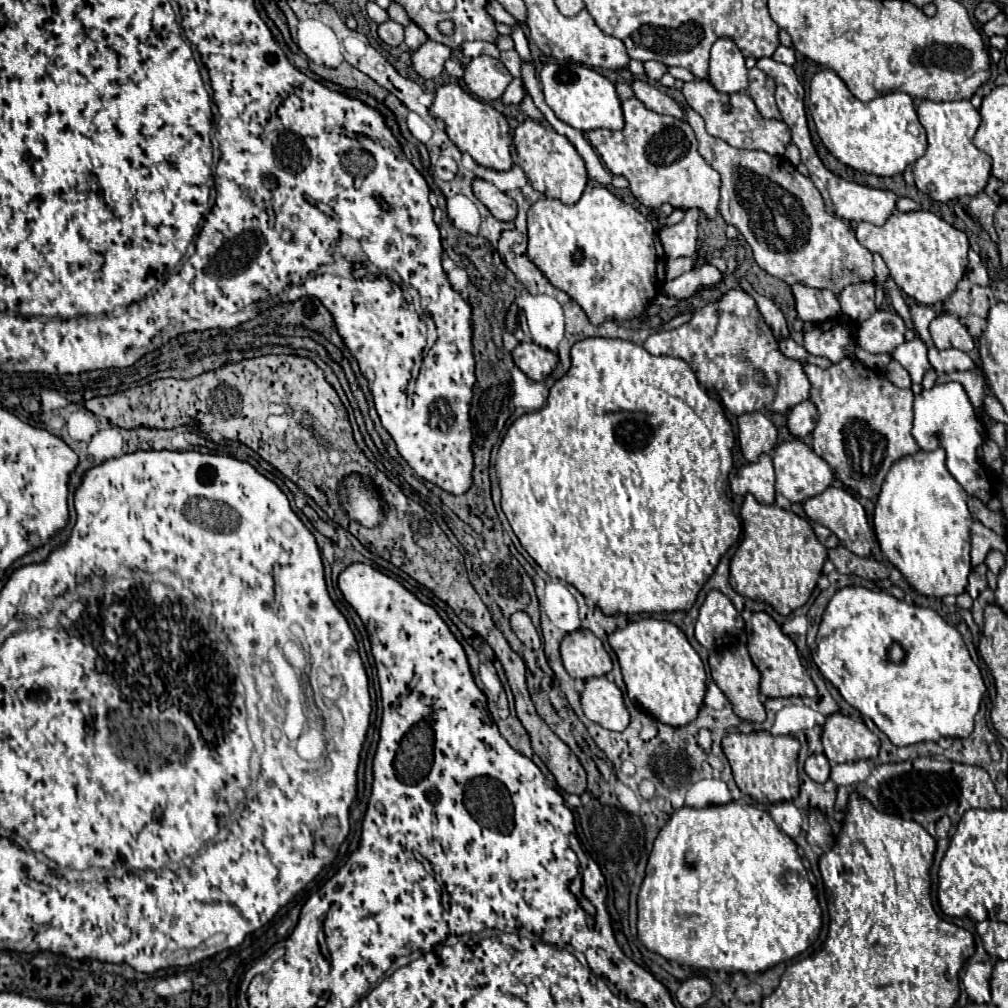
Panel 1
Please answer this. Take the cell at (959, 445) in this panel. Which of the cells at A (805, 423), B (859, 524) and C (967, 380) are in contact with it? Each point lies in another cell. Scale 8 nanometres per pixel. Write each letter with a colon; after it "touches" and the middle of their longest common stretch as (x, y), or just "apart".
A: apart
B: apart
C: touches (964, 391)

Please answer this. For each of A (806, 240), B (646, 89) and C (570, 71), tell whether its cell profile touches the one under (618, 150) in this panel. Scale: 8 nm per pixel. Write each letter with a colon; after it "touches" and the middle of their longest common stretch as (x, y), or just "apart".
A: touches (706, 163)
B: touches (656, 111)
C: touches (611, 129)

